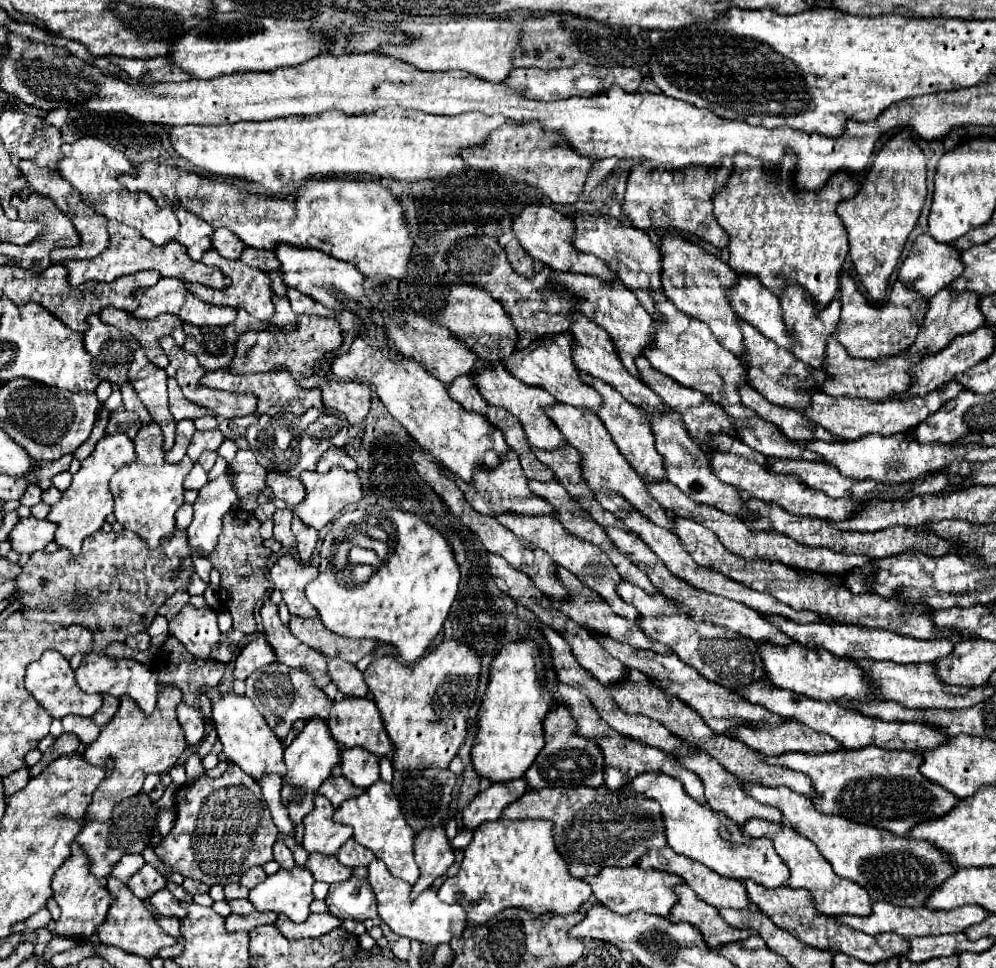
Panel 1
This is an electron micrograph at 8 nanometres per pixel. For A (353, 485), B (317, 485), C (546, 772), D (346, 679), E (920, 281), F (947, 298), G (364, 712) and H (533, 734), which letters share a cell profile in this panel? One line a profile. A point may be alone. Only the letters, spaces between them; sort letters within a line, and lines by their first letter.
A B
C
D
E
F
G
H

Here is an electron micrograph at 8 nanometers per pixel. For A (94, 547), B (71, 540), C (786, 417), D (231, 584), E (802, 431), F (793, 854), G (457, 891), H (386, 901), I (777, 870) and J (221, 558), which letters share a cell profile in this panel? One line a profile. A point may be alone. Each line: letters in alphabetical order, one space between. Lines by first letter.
A
B
C E
D J
F
G
H
I

